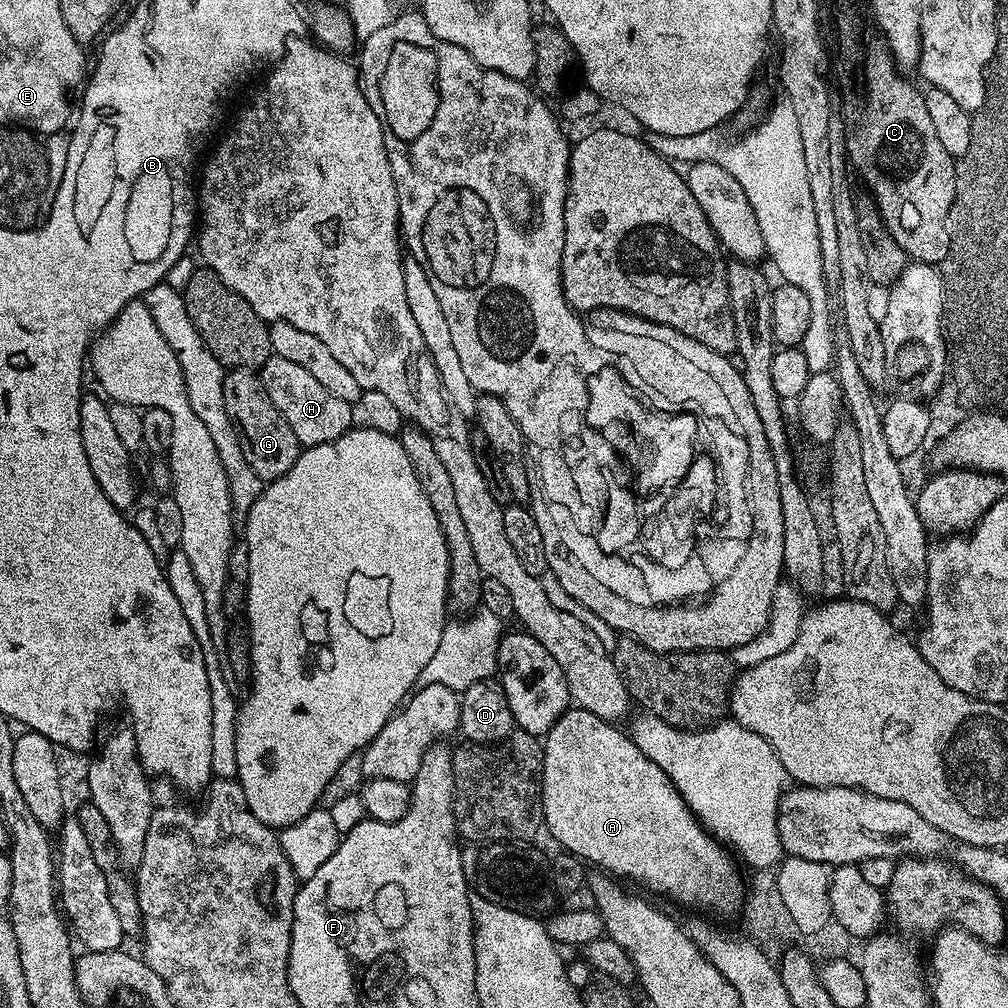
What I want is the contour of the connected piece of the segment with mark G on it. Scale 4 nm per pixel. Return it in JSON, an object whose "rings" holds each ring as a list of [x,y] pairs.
{"rings":[[[238,368],[227,373],[225,378],[225,408],[226,414],[232,420],[232,424],[240,437],[242,453],[246,462],[257,474],[258,478],[265,482],[271,482],[282,478],[294,466],[294,462],[302,451],[302,446],[290,430],[290,422],[282,418],[278,406],[270,402],[264,385],[260,383],[255,371]]]}

